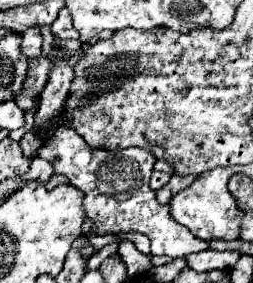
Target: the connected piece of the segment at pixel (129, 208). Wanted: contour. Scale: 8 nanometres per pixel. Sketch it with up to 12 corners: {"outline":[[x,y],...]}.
{"outline":[[52,61],[36,155],[84,193],[96,235],[144,233],[154,255],[208,249],[156,203],[156,157],[94,149],[66,121],[74,69]]}

